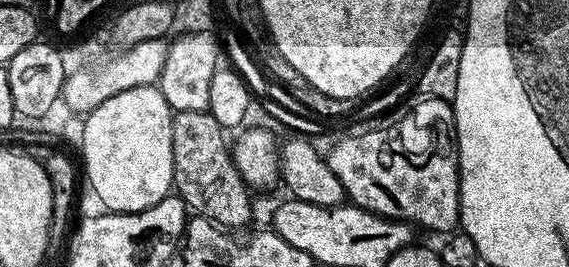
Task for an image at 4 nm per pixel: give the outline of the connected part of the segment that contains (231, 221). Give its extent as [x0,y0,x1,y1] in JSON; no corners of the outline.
[171,111,251,229]

